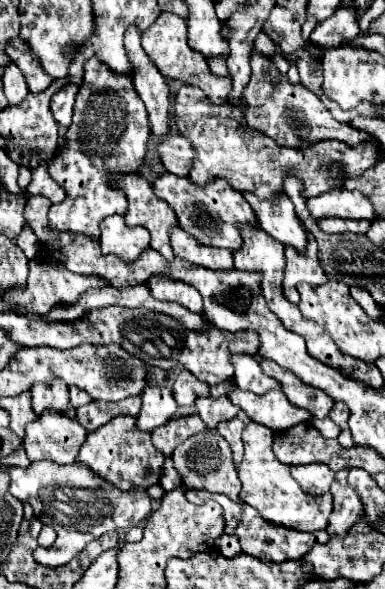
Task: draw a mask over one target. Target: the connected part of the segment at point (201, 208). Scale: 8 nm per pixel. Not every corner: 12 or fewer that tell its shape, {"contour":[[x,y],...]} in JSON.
{"contour":[[164,173],[156,197],[204,245],[234,251],[256,221],[220,177],[196,185]]}

